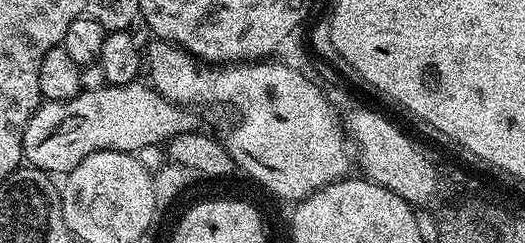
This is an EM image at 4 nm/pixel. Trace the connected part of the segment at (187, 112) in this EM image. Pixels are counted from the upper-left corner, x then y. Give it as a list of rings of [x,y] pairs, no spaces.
[[[142,81],[120,87],[82,90],[68,101],[43,101],[28,121],[22,138],[25,162],[47,173],[67,173],[89,154],[100,150],[137,153],[146,146],[159,146],[177,135],[197,132],[200,125],[193,110],[165,99]]]

